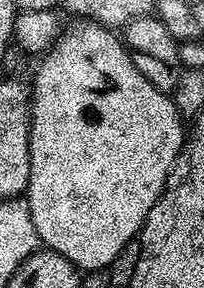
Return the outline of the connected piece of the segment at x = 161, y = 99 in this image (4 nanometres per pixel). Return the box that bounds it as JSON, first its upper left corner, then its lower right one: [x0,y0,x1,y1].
[24,19,184,271]

